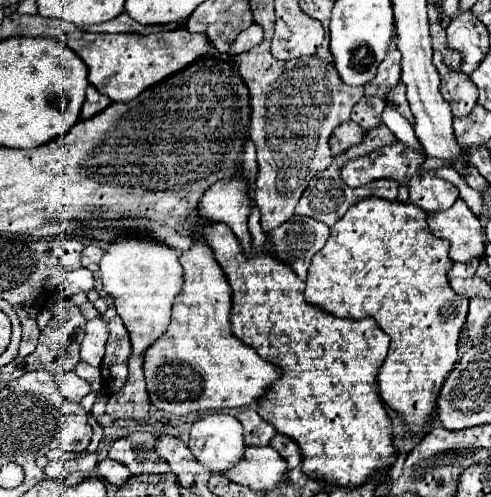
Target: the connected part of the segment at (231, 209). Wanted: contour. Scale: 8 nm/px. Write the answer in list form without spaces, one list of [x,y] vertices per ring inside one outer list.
[[[236,177],[208,187],[200,199],[196,215],[202,215],[202,219],[208,221],[212,219],[226,223],[240,239],[244,251],[252,251],[252,237],[246,225],[250,207],[252,203],[248,199],[248,183],[242,177]]]

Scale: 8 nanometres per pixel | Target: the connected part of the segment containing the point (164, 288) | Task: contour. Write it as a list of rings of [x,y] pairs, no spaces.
[[[126,237],[106,247],[100,261],[100,279],[104,291],[114,297],[116,311],[130,333],[132,353],[142,355],[170,325],[174,299],[184,285],[184,269],[178,261],[178,253],[160,243]]]

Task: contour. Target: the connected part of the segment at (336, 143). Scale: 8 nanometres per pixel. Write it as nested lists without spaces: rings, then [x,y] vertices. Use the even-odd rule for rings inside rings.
[[[346,121],[346,123],[340,123],[336,129],[334,129],[334,135],[330,137],[330,149],[332,149],[332,155],[340,153],[340,151],[346,151],[348,147],[356,145],[362,141],[362,127],[354,121]]]

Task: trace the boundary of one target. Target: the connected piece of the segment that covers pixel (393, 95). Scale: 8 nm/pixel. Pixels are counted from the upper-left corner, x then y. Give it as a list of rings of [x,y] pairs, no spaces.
[[[398,83],[398,85],[396,85],[392,91],[390,91],[390,95],[388,95],[388,101],[392,101],[392,103],[394,103],[396,111],[398,111],[400,115],[404,115],[404,117],[410,121],[410,125],[414,125],[414,117],[412,117],[412,111],[410,111],[410,107],[408,107],[406,89],[402,87],[402,83]]]

